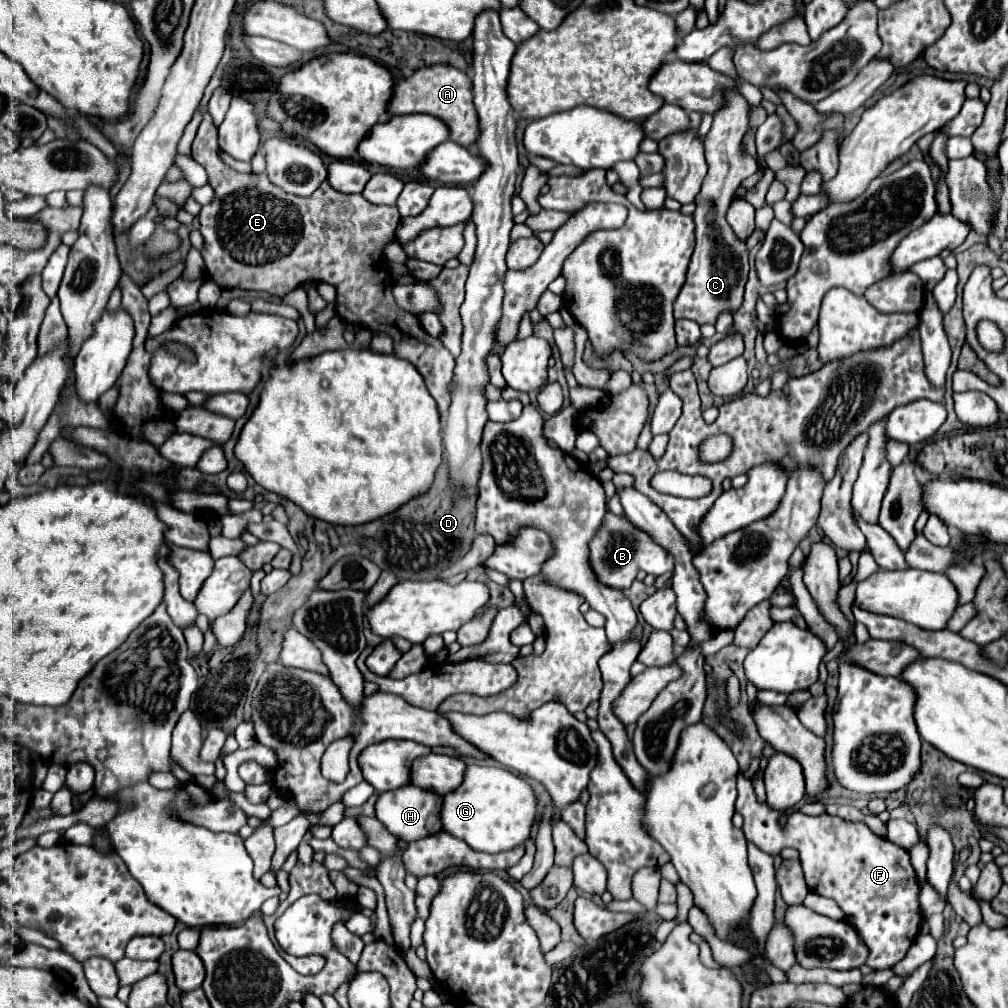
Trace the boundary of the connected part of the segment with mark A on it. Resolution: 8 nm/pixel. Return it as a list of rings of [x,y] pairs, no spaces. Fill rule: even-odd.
[[[430,65],[418,69],[412,77],[398,81],[394,87],[394,97],[390,111],[394,115],[410,115],[410,113],[426,113],[442,119],[450,129],[450,139],[458,145],[464,145],[466,149],[472,149],[476,145],[476,139],[480,135],[478,115],[472,103],[472,79],[468,73],[448,67],[448,65]]]

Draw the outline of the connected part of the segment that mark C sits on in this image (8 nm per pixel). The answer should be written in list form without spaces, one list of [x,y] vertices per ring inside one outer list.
[[[728,93],[728,109],[714,117],[712,129],[704,139],[706,147],[706,161],[708,161],[708,175],[704,177],[702,189],[696,195],[696,247],[690,259],[686,283],[674,301],[674,317],[676,319],[692,319],[698,325],[714,325],[718,315],[724,311],[736,313],[742,305],[744,285],[748,279],[748,249],[746,243],[734,237],[728,221],[726,211],[734,199],[736,189],[740,183],[758,171],[758,163],[752,155],[744,153],[740,141],[746,133],[750,121],[750,105],[742,95]]]

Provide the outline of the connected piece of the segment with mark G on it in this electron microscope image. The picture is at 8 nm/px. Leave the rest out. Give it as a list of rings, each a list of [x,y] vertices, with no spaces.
[[[468,765],[462,785],[456,791],[444,795],[444,807],[442,807],[444,831],[452,833],[458,839],[464,839],[476,851],[500,853],[500,851],[508,851],[518,845],[524,845],[528,841],[528,837],[532,835],[532,829],[538,821],[540,821],[540,811],[538,811],[538,799],[536,799],[534,789],[522,777],[510,773],[504,767]]]

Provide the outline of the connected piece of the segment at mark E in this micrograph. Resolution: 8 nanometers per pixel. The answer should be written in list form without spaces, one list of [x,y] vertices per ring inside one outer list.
[[[204,113],[204,119],[200,123],[200,129],[196,133],[196,139],[192,143],[192,159],[198,161],[208,171],[208,183],[216,191],[216,199],[202,207],[198,219],[200,219],[200,233],[204,237],[202,247],[202,259],[206,265],[206,275],[210,281],[214,281],[220,289],[248,289],[248,291],[266,291],[274,297],[286,297],[290,291],[300,287],[302,283],[310,281],[324,281],[336,287],[338,299],[336,305],[340,307],[340,319],[354,325],[364,327],[370,331],[388,331],[388,335],[394,339],[394,353],[406,361],[410,361],[424,377],[426,387],[430,395],[438,403],[438,411],[446,415],[446,409],[450,405],[450,395],[446,391],[448,381],[454,377],[454,359],[452,355],[440,345],[438,339],[430,337],[418,323],[416,315],[402,311],[394,297],[392,297],[392,277],[384,267],[378,267],[376,261],[384,261],[378,243],[392,239],[394,229],[400,223],[398,207],[384,207],[384,205],[372,205],[364,201],[362,195],[344,195],[330,187],[328,181],[324,181],[310,197],[296,197],[290,193],[284,193],[280,187],[272,185],[264,173],[240,173],[228,167],[220,159],[220,147],[218,147],[218,127],[212,125],[210,113]]]

